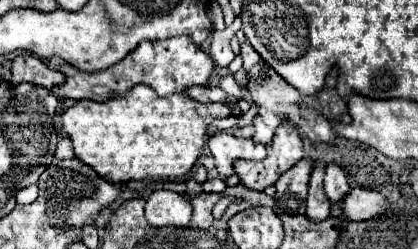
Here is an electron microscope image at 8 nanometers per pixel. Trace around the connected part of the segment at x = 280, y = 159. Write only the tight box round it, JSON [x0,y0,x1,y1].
[234,123,304,191]

